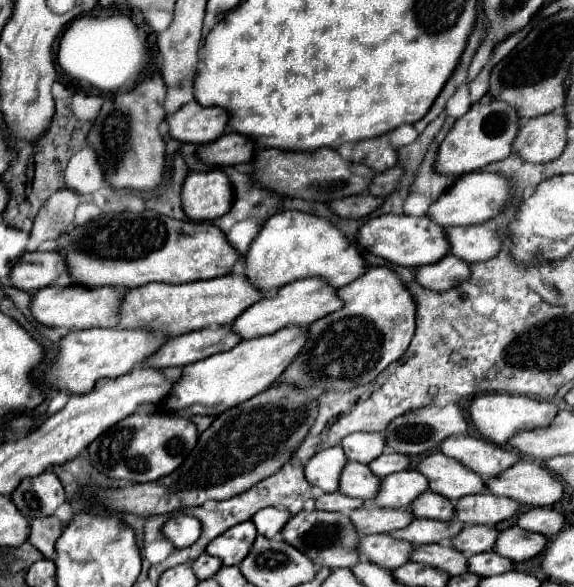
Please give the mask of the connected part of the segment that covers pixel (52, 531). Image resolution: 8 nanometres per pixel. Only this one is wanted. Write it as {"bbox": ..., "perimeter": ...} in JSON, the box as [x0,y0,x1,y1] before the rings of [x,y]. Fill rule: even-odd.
{"bbox":[29,516,61,558],"perimeter":[[[57,516],[33,518],[29,524],[29,542],[43,552],[45,558],[53,558],[55,542],[61,536],[61,520]]]}

